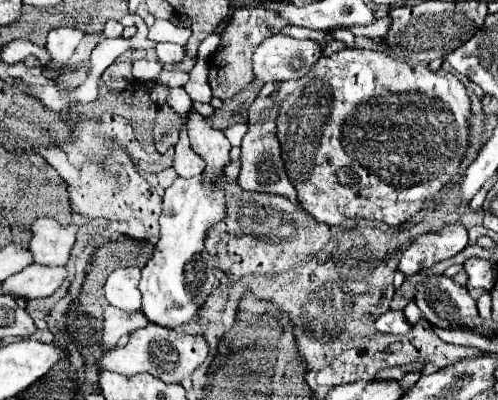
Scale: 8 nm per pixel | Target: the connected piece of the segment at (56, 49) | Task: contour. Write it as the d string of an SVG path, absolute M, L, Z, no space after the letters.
M54 28L48 34L48 44L46 50L50 54L50 60L54 64L66 66L76 50L76 46L82 40L82 32L80 30L70 30L70 28Z

